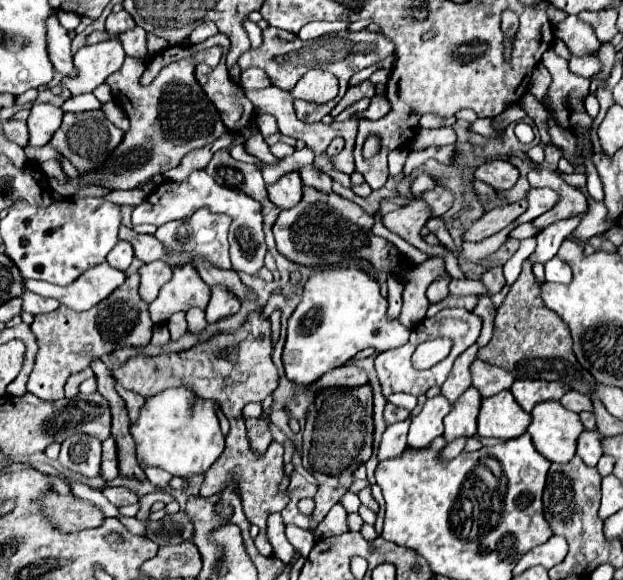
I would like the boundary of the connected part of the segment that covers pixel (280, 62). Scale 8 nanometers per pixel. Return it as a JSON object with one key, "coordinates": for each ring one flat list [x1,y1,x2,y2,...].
{"coordinates":[[265,28,263,30,263,46,257,50,251,48,249,52,243,54,241,70,253,68,253,66,263,68,267,72,267,76,273,80,273,84,283,90,291,90,297,84,297,80,307,70,313,70,313,68,323,68,323,70,335,74,339,80,339,94,333,100,329,100,325,104,315,104,315,102,305,102,305,100,295,102,295,110,297,110,299,120,319,122,343,98,343,94,347,92,347,86,349,86,347,82,355,72,367,68,367,66,373,66,377,62,383,62,391,54,393,54,393,44,383,40,383,36,379,36,379,32,367,32,367,30,347,32,345,30,345,32,333,32,333,34,321,36,317,40,301,40,293,32,287,32,281,28]]}

